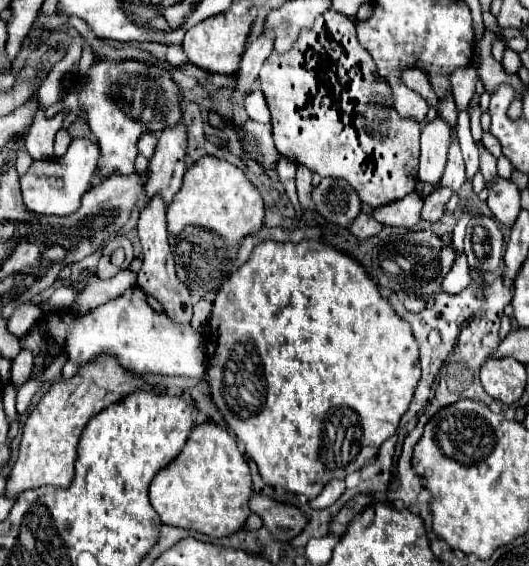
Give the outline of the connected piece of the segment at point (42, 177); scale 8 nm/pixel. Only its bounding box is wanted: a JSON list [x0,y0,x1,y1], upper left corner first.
[21,138,101,216]

